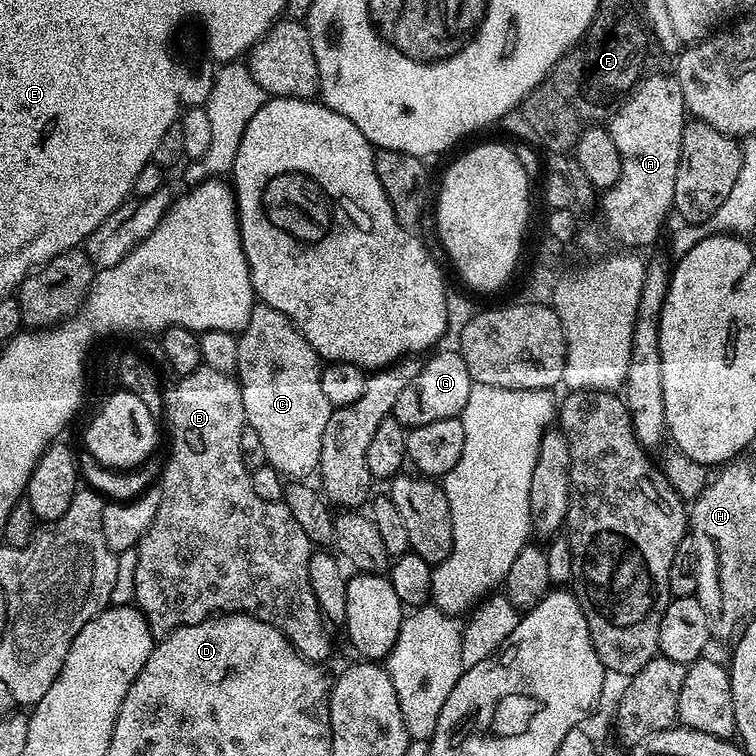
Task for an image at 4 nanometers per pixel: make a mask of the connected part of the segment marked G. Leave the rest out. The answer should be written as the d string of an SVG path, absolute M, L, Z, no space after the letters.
M459 351L440 352L437 356L427 357L418 378L414 378L414 382L410 382L410 386L406 386L402 394L398 394L398 402L394 402L392 415L399 424L404 425L405 429L426 426L430 422L442 422L442 418L459 418L466 406L466 401L470 399L473 383L470 370L466 370L466 362L461 358Z

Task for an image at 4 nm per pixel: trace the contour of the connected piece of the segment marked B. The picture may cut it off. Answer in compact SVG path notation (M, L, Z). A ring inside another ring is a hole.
M201 366L190 375L179 377L175 382L177 383L176 389L173 392L169 391L166 396L166 420L172 423L172 453L168 456L164 477L158 481L158 487L162 494L162 502L158 502L158 514L154 514L154 522L148 527L137 547L138 566L132 572L133 584L136 587L135 607L144 613L148 627L152 629L153 637L156 638L168 636L176 628L198 624L221 614L243 612L246 616L257 616L259 620L272 623L283 636L291 641L300 655L313 662L324 662L324 659L332 652L332 636L328 633L329 625L320 613L320 607L314 598L314 590L310 586L310 578L308 577L308 559L312 557L314 545L302 530L302 526L298 526L298 522L294 518L294 514L288 509L287 503L266 502L262 498L258 498L258 494L254 494L252 474L242 458L242 450L240 449L242 430L246 426L246 421L239 379L227 372L219 372L213 368Z

